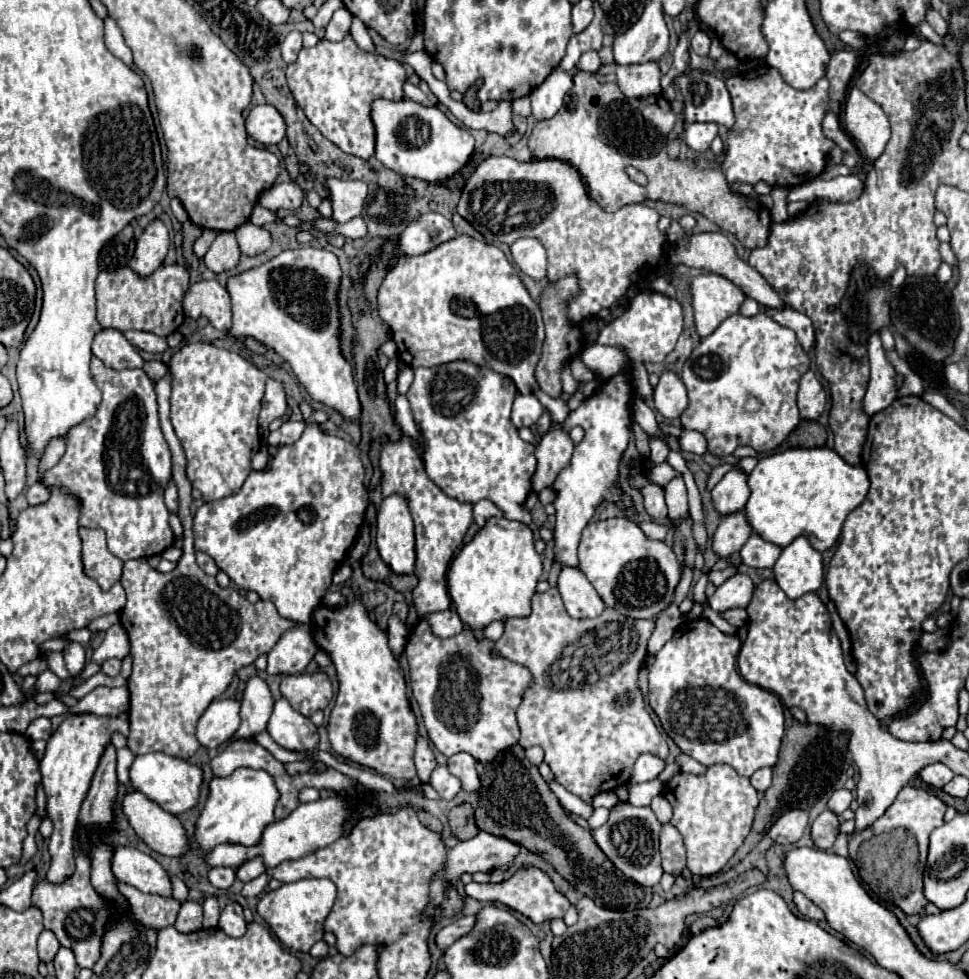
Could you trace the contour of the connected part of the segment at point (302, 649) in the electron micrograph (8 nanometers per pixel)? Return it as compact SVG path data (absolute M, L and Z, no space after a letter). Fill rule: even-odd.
M296 625L288 629L274 649L268 653L268 675L296 675L306 669L314 653L318 651L308 625Z

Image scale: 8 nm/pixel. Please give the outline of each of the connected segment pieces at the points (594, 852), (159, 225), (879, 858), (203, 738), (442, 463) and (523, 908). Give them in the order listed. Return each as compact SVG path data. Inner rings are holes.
M512 745L506 751L498 753L498 757L486 765L480 781L480 809L474 813L476 827L480 831L510 839L540 855L556 869L562 879L576 887L576 891L580 891L586 883L588 887L584 887L580 893L590 897L600 907L608 907L612 911L630 911L638 907L642 909L650 903L652 889L644 889L642 885L636 885L636 881L624 877L604 857L604 853L600 853L600 847L596 845L592 833L568 817L558 797L542 779L538 767L530 765L530 761L524 757L524 749L520 745Z
M160 219L150 221L140 239L136 241L136 251L134 257L130 259L130 267L140 277L148 277L162 265L168 247L170 247L170 237L166 225Z
M906 785L886 813L868 829L850 835L850 859L858 867L860 879L886 903L900 907L906 915L922 915L928 905L922 893L922 873L928 855L928 837L932 829L944 823L946 805L926 789Z
M218 699L208 705L196 725L196 739L206 749L216 749L232 739L240 727L240 703L236 699Z
M452 361L438 367L418 367L414 383L406 393L414 419L426 439L424 465L428 477L452 499L460 503L478 503L480 499L490 499L504 511L506 519L530 525L532 517L524 505L526 497L532 493L532 475L536 473L534 445L518 437L518 429L510 421L512 401L516 397L516 385L510 377L496 373L488 367L474 365L470 361Z
M528 867L528 869L520 869L510 881L502 881L498 885L490 885L490 883L468 883L464 887L464 893L468 897L474 897L482 903L488 903L488 901L500 901L516 911L520 911L522 915L530 917L536 925L540 925L542 921L548 921L548 919L556 919L556 917L562 917L566 913L566 909L570 907L570 901L556 891L554 883L536 867Z

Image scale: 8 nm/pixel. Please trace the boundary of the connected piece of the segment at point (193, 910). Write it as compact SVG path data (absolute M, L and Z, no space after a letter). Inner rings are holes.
M186 901L180 907L180 913L178 913L178 919L176 919L174 927L180 933L200 931L202 929L202 905L200 903L194 903L194 901Z

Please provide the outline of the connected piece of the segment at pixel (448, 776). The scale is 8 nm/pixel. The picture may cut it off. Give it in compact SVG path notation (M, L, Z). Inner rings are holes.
M438 765L432 775L430 775L430 781L428 781L440 795L440 799L454 799L456 793L460 791L460 779L456 779L446 765Z

